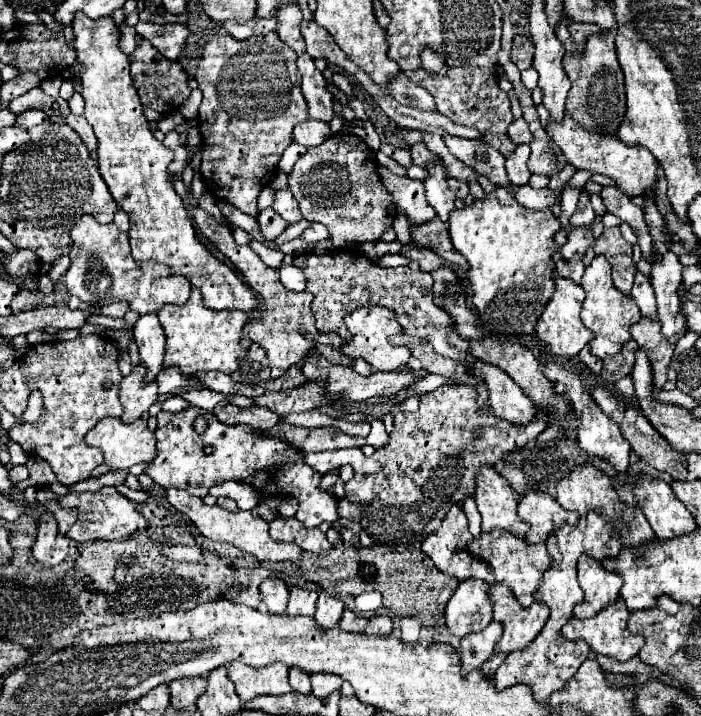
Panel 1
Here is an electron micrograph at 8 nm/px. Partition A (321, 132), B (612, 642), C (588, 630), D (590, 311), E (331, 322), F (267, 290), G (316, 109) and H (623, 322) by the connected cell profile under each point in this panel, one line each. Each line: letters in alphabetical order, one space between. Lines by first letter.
A
B C
D H
E
F
G

